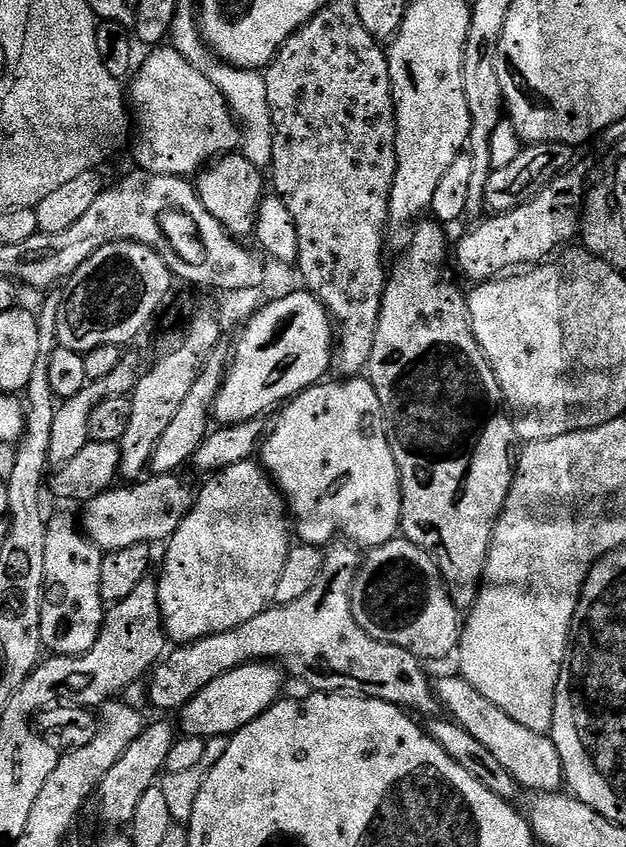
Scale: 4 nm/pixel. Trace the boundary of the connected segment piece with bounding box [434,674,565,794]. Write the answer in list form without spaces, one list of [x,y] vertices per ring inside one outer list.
[[[459,674],[444,676],[440,681],[435,681],[434,695],[441,709],[445,708],[447,715],[466,730],[466,734],[478,738],[486,750],[512,777],[519,782],[521,789],[529,793],[559,792],[565,787],[562,758],[558,758],[558,750],[554,746],[551,735],[543,732],[529,730],[527,726],[514,722],[510,714],[498,710],[490,698],[482,698],[470,682],[466,682]]]

